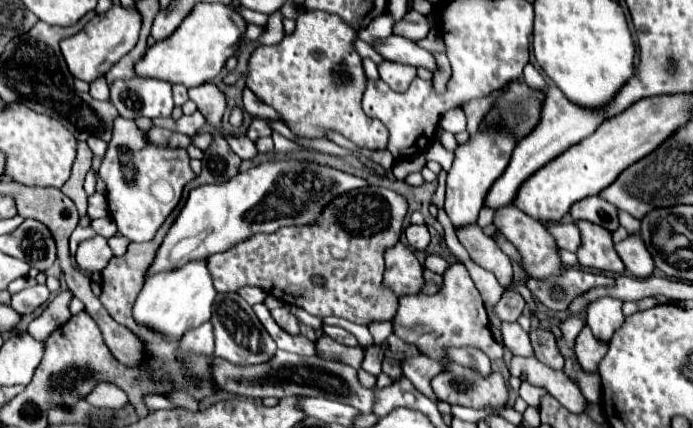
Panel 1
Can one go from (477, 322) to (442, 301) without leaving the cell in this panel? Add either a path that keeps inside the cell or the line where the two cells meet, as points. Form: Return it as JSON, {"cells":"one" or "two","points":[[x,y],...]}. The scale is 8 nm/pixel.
{"cells":"one","points":[[458,320]]}

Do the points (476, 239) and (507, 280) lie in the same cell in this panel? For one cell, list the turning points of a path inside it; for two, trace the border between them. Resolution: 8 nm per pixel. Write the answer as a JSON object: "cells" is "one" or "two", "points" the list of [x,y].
{"cells":"one","points":[[496,257]]}

